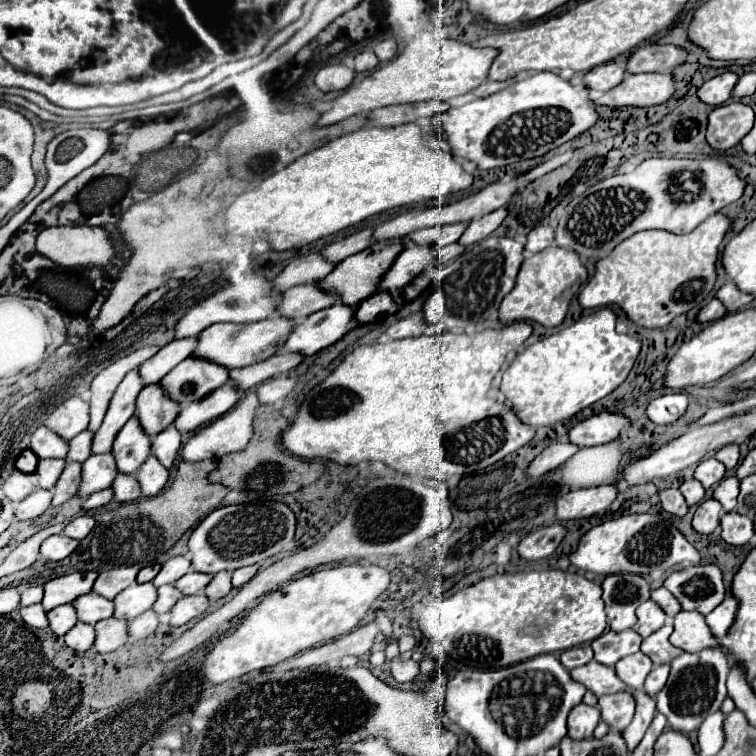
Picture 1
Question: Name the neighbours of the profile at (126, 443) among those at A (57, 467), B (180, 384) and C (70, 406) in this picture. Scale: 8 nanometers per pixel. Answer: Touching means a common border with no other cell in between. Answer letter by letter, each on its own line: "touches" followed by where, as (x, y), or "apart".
A: apart
B: apart
C: apart

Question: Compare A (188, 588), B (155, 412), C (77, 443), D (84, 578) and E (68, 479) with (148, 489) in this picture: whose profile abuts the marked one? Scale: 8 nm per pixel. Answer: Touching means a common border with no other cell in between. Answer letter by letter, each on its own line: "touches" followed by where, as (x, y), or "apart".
A: apart
B: apart
C: apart
D: apart
E: apart

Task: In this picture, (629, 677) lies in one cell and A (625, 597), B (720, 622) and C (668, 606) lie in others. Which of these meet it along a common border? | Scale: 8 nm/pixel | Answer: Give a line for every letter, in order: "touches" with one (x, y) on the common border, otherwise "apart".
A: apart
B: apart
C: apart

